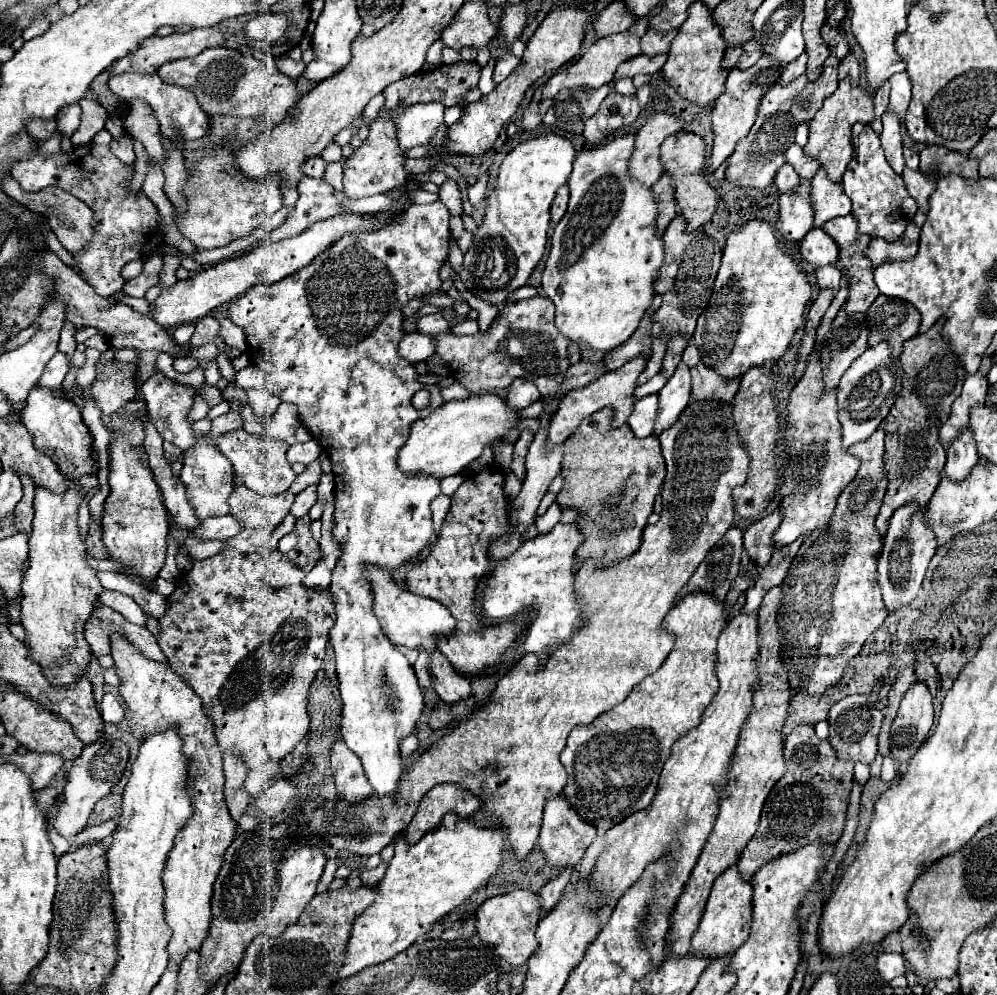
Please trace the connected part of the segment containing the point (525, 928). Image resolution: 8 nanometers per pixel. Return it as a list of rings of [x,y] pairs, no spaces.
[[[516,889],[506,895],[496,895],[486,899],[478,911],[476,911],[476,929],[484,943],[490,943],[496,947],[496,953],[510,963],[510,967],[524,965],[530,955],[538,949],[538,941],[534,937],[538,921],[542,915],[540,897],[532,891]]]

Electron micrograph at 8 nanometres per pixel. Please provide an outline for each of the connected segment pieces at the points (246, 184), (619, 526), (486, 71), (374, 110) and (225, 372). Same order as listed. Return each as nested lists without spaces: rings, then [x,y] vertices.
[[[218,147],[218,149],[214,149],[210,155],[206,155],[202,161],[198,161],[198,163],[194,165],[192,181],[186,183],[186,187],[184,187],[184,195],[186,195],[186,199],[188,199],[188,211],[186,211],[186,215],[184,215],[182,219],[178,219],[176,215],[174,215],[174,219],[176,219],[178,229],[184,233],[184,237],[188,237],[198,249],[216,249],[216,247],[224,247],[224,245],[228,245],[230,241],[234,241],[234,239],[238,239],[238,237],[242,237],[242,235],[248,235],[252,229],[256,229],[256,227],[260,225],[262,219],[272,217],[278,209],[282,209],[282,193],[280,193],[280,187],[278,187],[278,179],[276,179],[276,177],[268,177],[264,183],[250,183],[250,181],[246,181],[244,177],[240,177],[240,175],[234,171],[234,159],[232,159],[232,157],[234,157],[234,151],[230,151],[228,147]]]
[[[604,407],[586,417],[564,441],[564,485],[556,497],[558,505],[576,507],[580,511],[576,525],[584,535],[584,543],[576,551],[578,563],[592,557],[600,567],[620,561],[638,549],[642,529],[666,475],[658,437],[650,435],[638,439],[628,423],[614,429],[612,417],[612,407]]]
[[[491,55],[487,66],[481,69],[478,88],[483,95],[490,93],[496,87],[496,83],[492,78],[495,64],[496,60]]]
[[[376,95],[376,97],[374,97],[374,99],[364,107],[364,111],[362,111],[364,119],[374,119],[374,117],[378,115],[382,103],[384,103],[384,97],[382,97],[382,95]]]
[[[219,355],[216,358],[216,362],[222,378],[226,379],[228,383],[232,383],[232,381],[234,381],[234,377],[236,377],[236,371],[234,371],[234,367],[232,367],[230,359],[225,355]]]

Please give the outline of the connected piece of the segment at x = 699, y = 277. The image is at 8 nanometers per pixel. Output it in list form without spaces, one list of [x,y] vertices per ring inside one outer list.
[[[676,215],[676,219],[664,231],[662,239],[664,239],[664,249],[666,249],[666,259],[664,259],[664,265],[660,269],[654,289],[656,293],[664,297],[664,301],[662,301],[662,307],[654,313],[654,321],[660,321],[664,325],[664,335],[668,339],[676,333],[684,337],[692,337],[696,319],[704,311],[712,295],[712,285],[714,285],[714,277],[722,261],[722,251],[704,231],[688,233],[686,219],[682,215]]]

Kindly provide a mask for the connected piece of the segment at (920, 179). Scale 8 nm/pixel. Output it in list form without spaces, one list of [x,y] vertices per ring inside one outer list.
[[[906,167],[904,173],[902,173],[902,179],[906,183],[906,189],[910,191],[910,195],[916,199],[918,203],[918,211],[914,215],[914,223],[918,227],[922,227],[924,219],[926,219],[926,213],[928,213],[928,197],[932,195],[932,191],[936,189],[936,183],[930,181],[926,175],[922,175],[922,171],[918,169],[910,169]]]

